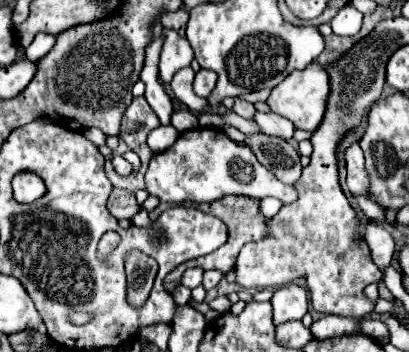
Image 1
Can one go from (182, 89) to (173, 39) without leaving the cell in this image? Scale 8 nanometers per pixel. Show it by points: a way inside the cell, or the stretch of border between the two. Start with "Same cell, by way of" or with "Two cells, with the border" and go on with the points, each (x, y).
Two cells, with the border (169, 85), (172, 82), (174, 75), (176, 75), (176, 73), (180, 71), (180, 69), (191, 67)

